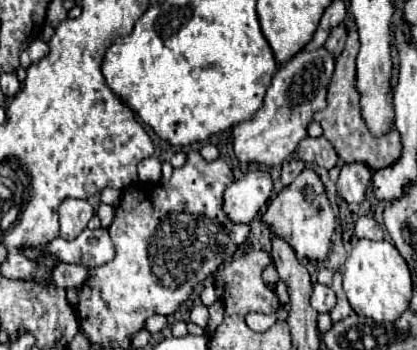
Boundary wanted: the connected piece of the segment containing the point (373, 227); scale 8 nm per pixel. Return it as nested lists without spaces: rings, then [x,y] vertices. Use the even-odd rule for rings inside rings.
[[[362,216],[356,222],[354,234],[358,238],[368,238],[368,240],[382,240],[384,238],[384,230],[382,226],[372,218],[372,216]]]

